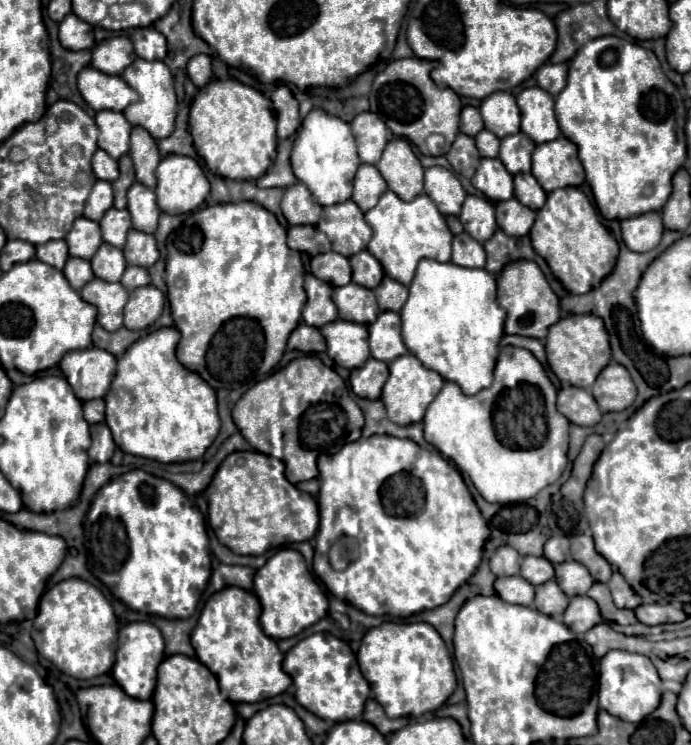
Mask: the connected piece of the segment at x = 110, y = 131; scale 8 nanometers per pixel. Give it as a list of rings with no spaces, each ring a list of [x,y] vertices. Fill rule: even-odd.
[[[102,110],[102,112],[96,114],[94,120],[96,120],[96,126],[100,130],[98,148],[108,152],[114,160],[118,160],[120,156],[128,154],[132,126],[124,118],[124,114],[114,112],[114,110]]]

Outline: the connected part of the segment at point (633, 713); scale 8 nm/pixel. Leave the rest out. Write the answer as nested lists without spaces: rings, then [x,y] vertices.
[[[610,650],[599,660],[599,709],[626,722],[642,722],[660,704],[662,680],[652,666],[650,658],[642,654],[632,654],[626,650]]]

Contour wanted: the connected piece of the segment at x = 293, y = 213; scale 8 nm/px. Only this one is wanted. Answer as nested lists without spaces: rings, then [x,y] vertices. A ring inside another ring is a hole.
[[[296,182],[294,186],[286,188],[282,198],[282,212],[288,224],[312,224],[316,226],[320,220],[322,206],[314,202],[306,184]]]

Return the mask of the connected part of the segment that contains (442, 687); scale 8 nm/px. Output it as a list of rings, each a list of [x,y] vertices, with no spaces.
[[[382,622],[370,628],[358,650],[358,664],[372,688],[373,698],[378,700],[388,718],[418,718],[426,712],[436,712],[457,687],[448,648],[440,634],[426,622]]]

